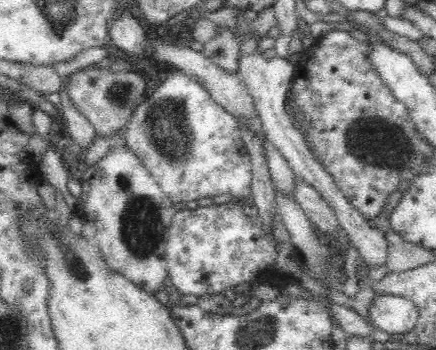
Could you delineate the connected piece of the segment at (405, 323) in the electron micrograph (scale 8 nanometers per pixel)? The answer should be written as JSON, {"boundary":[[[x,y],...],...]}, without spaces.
{"boundary":[[[376,294],[368,310],[371,324],[388,334],[404,334],[416,326],[418,307],[411,301],[390,294]]]}

